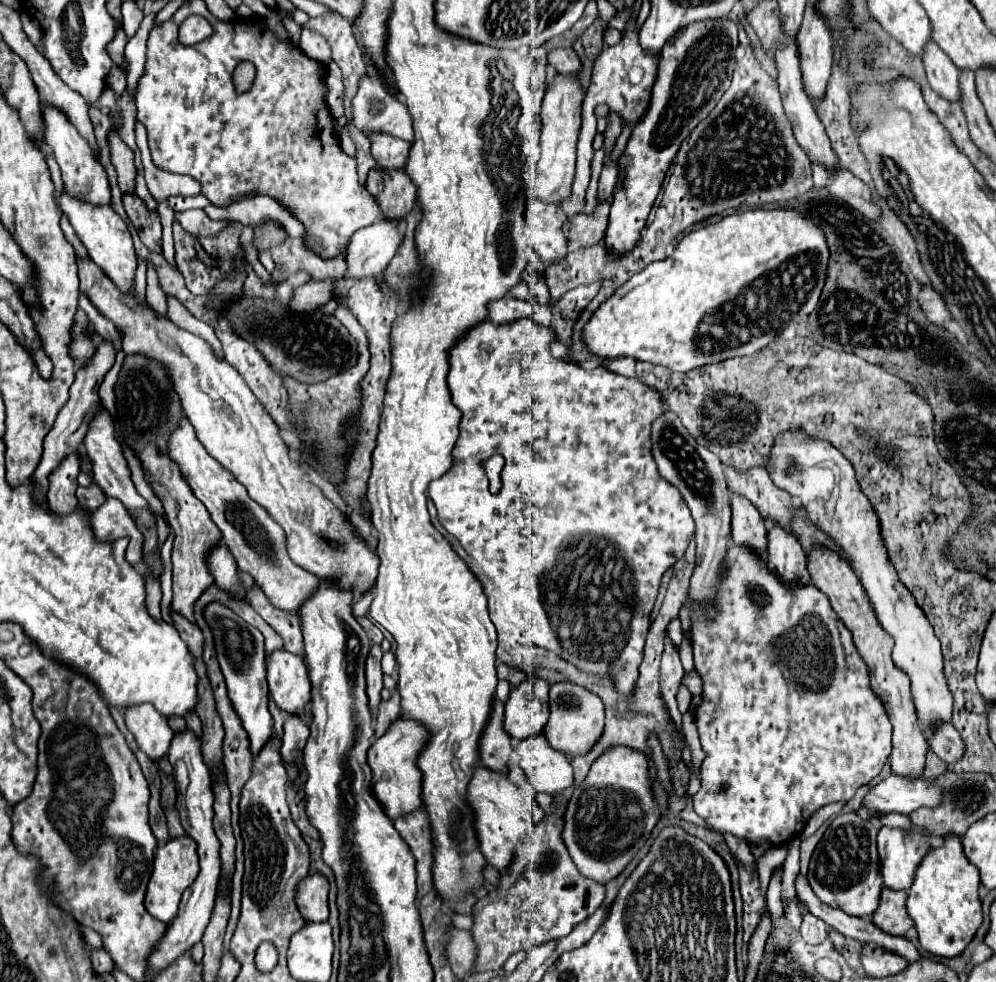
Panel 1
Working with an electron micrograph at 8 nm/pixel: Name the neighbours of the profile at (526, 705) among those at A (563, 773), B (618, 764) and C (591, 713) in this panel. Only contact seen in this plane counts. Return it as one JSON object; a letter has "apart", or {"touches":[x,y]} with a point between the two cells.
{"A":{"touches":[530,736]},"B":"apart","C":{"touches":[549,708]}}

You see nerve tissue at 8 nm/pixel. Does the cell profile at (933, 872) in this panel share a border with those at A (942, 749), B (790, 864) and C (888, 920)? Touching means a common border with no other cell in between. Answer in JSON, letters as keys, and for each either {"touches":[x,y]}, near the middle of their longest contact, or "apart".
{"A":"apart","B":"apart","C":{"touches":[907,911]}}

